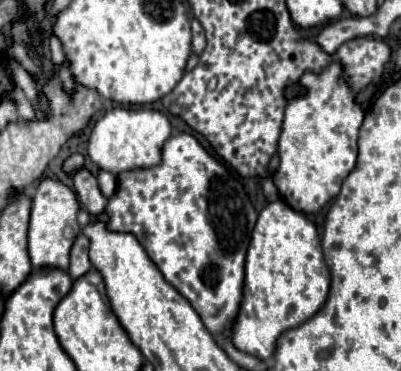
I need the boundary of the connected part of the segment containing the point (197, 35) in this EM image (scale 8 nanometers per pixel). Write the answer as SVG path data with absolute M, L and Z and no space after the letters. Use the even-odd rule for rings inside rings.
M194 19L194 21L192 21L192 47L194 47L194 53L200 55L200 53L204 51L204 45L206 45L204 29L202 29L202 25Z

